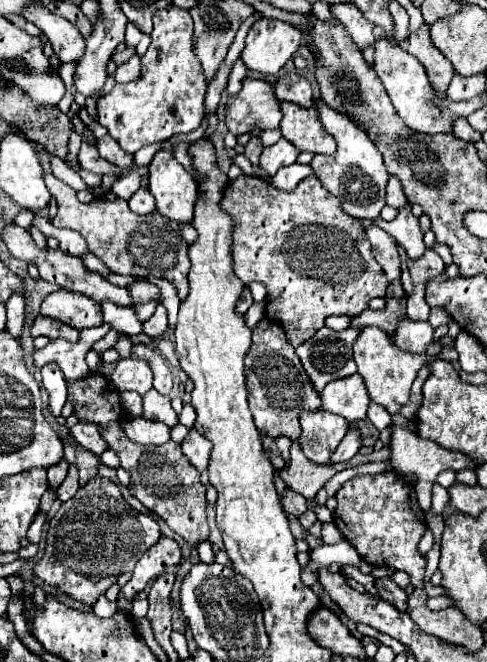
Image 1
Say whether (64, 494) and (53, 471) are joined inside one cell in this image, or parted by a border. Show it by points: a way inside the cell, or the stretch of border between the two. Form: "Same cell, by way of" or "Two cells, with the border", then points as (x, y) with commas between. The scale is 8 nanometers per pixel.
Two cells, with the border (57, 493), (60, 484), (62, 484), (62, 482), (64, 482), (64, 480), (66, 479), (69, 466)

